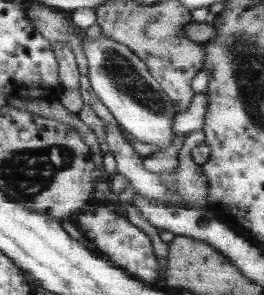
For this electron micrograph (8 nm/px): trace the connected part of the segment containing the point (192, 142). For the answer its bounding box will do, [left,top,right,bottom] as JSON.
[176,130,216,217]

